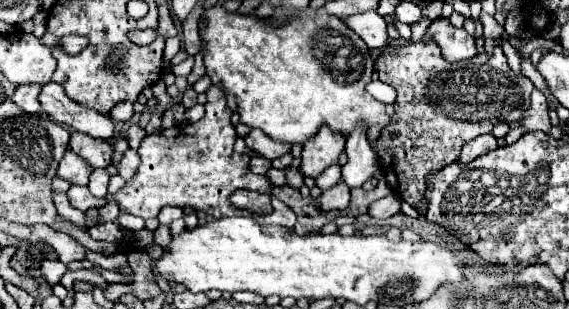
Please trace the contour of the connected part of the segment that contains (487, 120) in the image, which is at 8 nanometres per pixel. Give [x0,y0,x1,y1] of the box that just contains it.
[371,40,533,206]

